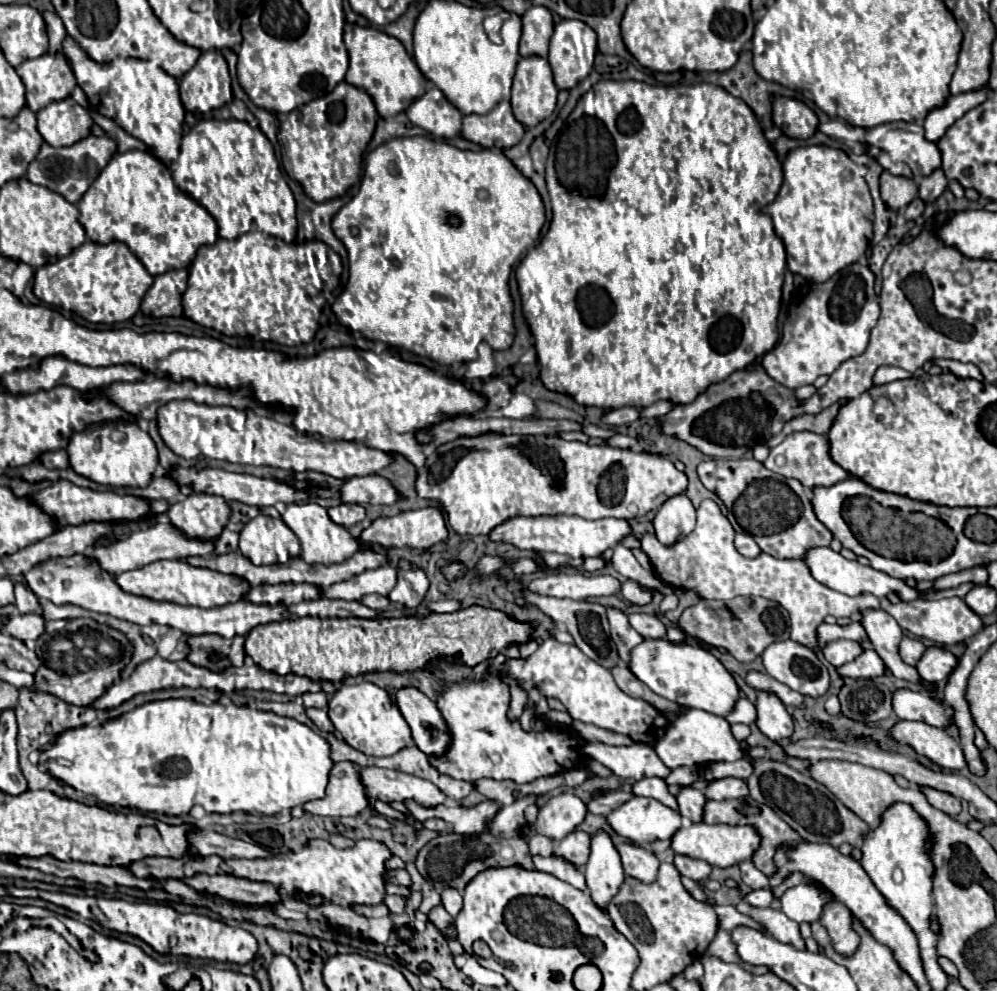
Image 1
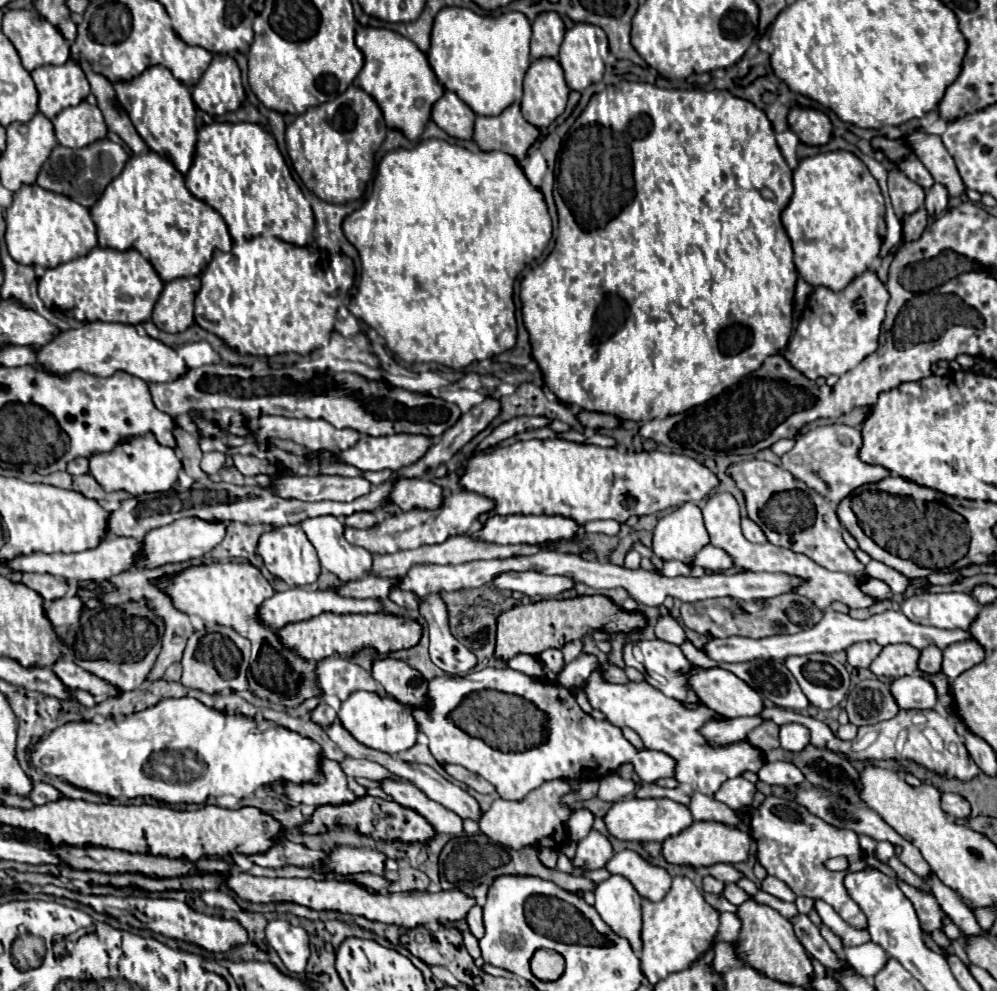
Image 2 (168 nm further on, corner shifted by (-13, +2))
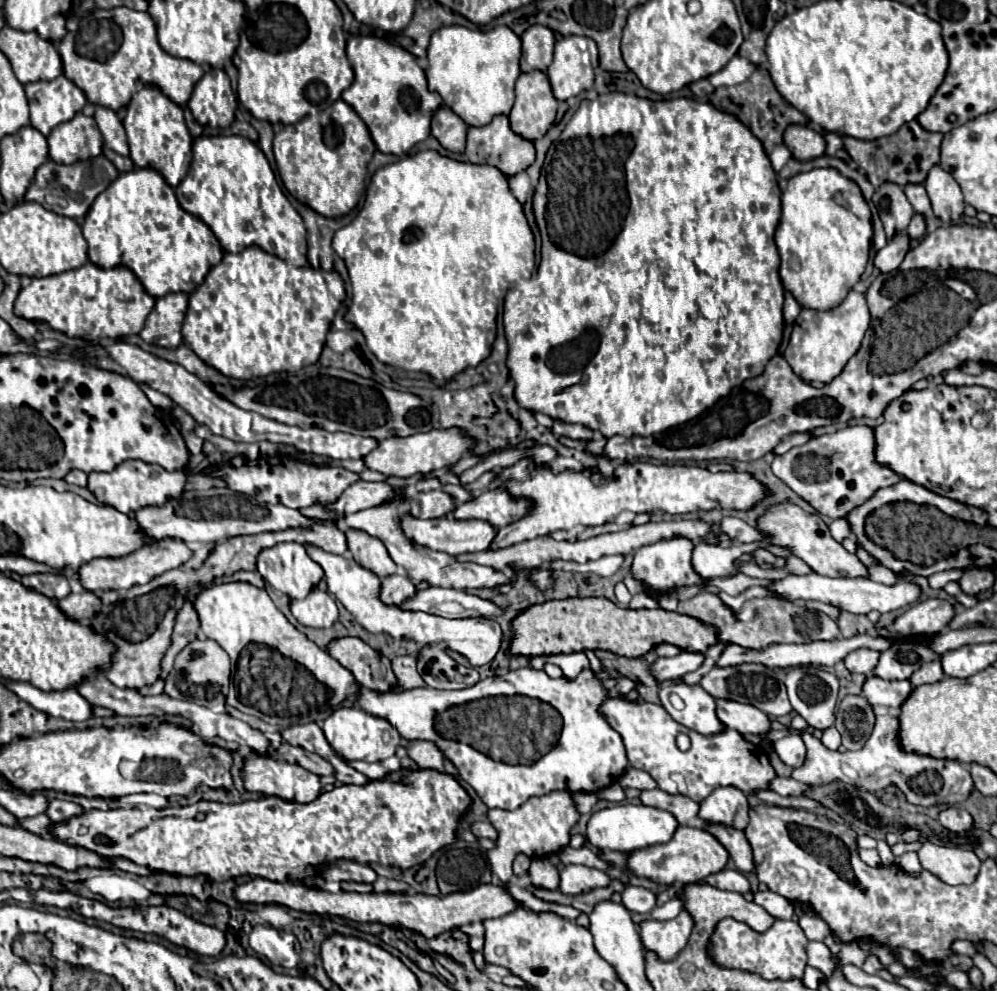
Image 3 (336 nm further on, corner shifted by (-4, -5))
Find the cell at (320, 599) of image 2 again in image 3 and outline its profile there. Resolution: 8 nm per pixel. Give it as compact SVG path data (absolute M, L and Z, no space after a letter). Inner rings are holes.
M313 589L303 601L291 601L291 613L307 627L331 627L337 621L337 603L327 591Z

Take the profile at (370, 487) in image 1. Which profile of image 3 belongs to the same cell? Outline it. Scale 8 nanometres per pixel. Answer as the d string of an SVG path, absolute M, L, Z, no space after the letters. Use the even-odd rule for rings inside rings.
M427 491L419 493L417 499L409 499L411 515L419 519L437 519L445 517L455 509L455 501L445 491Z

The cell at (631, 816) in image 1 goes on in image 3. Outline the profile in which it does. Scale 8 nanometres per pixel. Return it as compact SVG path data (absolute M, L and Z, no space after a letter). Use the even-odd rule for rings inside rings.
M621 803L615 807L595 811L587 823L585 837L597 849L613 849L613 851L629 853L635 849L645 849L655 843L667 843L673 837L677 827L679 827L677 819L667 811L659 811L659 809L647 807L647 805Z

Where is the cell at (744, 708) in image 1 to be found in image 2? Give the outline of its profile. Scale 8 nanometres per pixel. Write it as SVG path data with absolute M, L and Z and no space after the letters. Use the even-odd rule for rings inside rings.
M764 708L760 712L762 720L772 720L774 724L788 724L788 722L800 722L804 724L810 734L812 734L812 744L818 748L826 748L826 750L834 750L834 752L844 752L846 756L854 758L854 760L880 760L880 758L894 758L894 760L914 760L934 772L946 774L946 776L956 776L960 780L970 780L974 778L980 768L970 760L968 750L964 748L962 738L956 734L954 726L940 714L936 714L934 710L900 710L894 718L884 720L880 724L872 724L872 726L860 726L858 728L858 736L852 742L844 742L840 738L836 738L832 734L832 730L810 716L802 716L796 714L792 710L786 708Z

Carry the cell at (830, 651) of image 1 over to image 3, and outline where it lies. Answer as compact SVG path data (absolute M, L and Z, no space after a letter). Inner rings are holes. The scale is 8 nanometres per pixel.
M857 649L851 651L845 657L845 665L851 673L863 673L863 675L871 675L873 669L877 667L879 661L879 651L871 651L871 649Z

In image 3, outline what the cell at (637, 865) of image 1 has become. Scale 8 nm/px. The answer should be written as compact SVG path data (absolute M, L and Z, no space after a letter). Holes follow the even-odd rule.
M627 885L625 891L621 893L621 897L623 897L623 905L631 913L649 913L655 907L655 893L651 893L649 889L643 889L643 887Z

